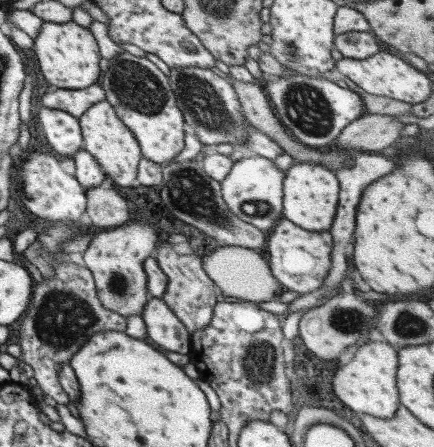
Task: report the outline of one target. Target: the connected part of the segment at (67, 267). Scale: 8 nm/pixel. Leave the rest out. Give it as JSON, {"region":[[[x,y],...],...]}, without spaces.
{"region":[[[66,253],[43,256],[51,265],[54,276],[32,288],[31,301],[18,326],[19,358],[30,366],[32,378],[44,395],[58,404],[66,404],[69,400],[58,380],[59,366],[69,363],[72,355],[93,334],[103,330],[124,331],[125,318],[102,306],[91,273],[86,267],[70,261]]]}

